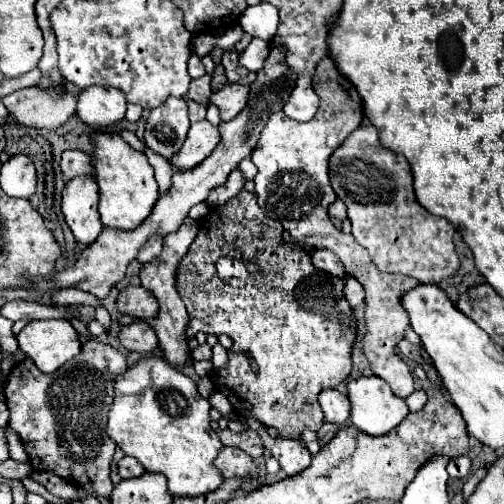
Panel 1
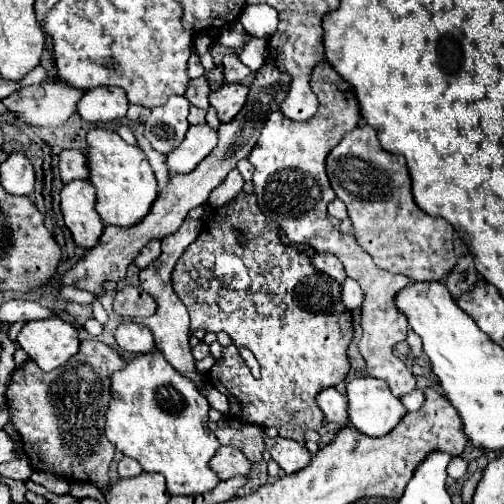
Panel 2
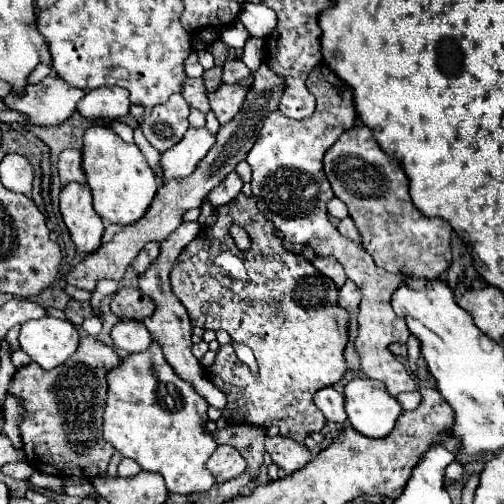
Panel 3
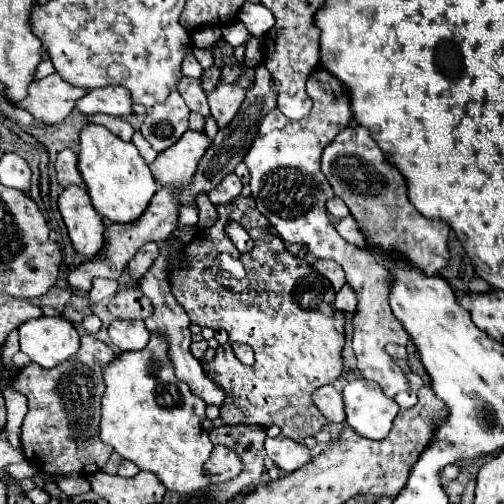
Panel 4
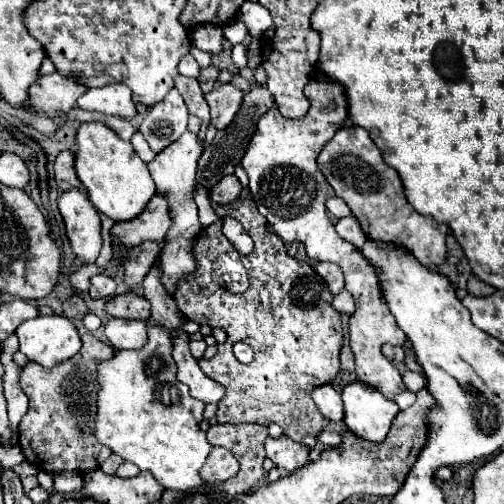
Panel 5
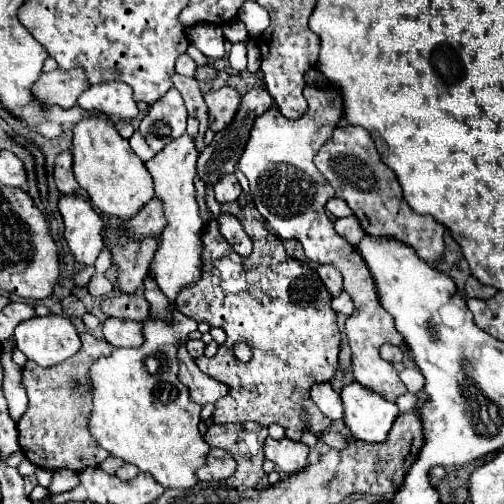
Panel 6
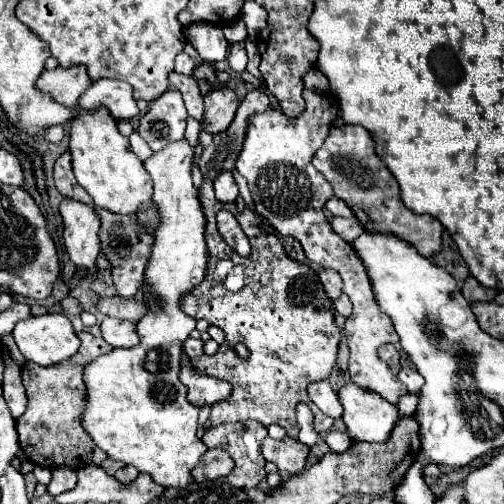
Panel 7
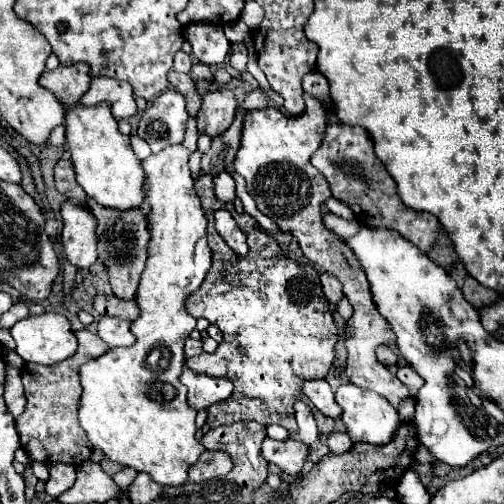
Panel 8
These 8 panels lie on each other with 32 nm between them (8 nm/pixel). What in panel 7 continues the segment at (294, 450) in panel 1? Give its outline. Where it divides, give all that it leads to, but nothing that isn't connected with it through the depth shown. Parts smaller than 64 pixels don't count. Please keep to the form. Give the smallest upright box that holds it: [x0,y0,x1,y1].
[262,436,310,476]

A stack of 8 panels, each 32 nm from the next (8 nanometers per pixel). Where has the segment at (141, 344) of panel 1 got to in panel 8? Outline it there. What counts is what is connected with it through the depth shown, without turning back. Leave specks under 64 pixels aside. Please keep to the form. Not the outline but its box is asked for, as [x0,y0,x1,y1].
[98,318,136,348]

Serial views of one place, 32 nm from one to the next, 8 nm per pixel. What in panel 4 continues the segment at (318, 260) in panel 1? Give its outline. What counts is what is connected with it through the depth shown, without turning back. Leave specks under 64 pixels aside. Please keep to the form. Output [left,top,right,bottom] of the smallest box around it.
[314,260,346,292]

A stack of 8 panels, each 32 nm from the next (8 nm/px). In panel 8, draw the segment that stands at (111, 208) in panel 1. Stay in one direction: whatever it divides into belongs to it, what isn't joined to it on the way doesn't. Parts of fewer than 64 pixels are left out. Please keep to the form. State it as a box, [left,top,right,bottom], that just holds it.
[64,104,144,210]

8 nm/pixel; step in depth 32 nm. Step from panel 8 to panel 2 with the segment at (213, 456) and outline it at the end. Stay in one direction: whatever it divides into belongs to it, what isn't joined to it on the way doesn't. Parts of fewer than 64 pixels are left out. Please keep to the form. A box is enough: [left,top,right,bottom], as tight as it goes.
[210,446,252,480]

